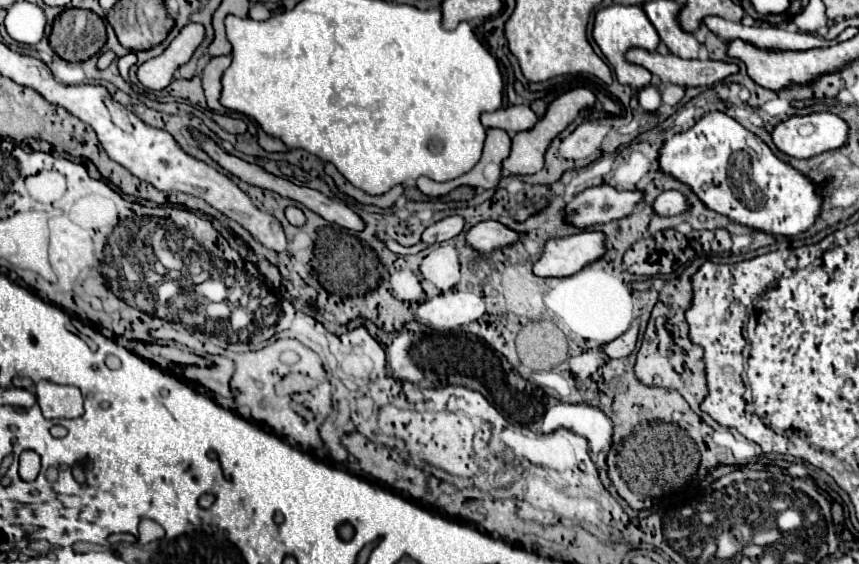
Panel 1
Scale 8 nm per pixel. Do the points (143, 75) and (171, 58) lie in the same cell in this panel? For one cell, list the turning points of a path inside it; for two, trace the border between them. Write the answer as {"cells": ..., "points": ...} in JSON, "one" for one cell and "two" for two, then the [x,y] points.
{"cells":"one","points":[[157,67]]}

